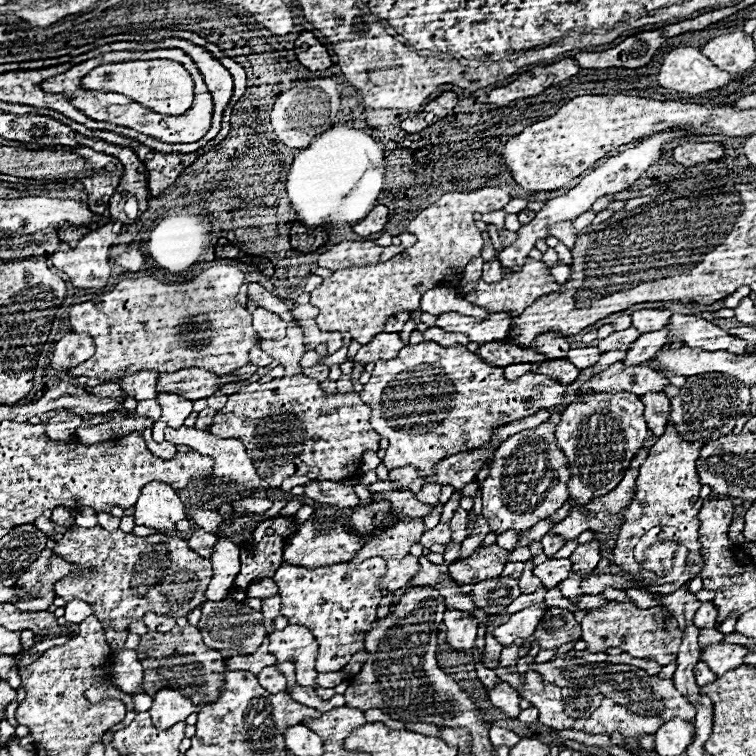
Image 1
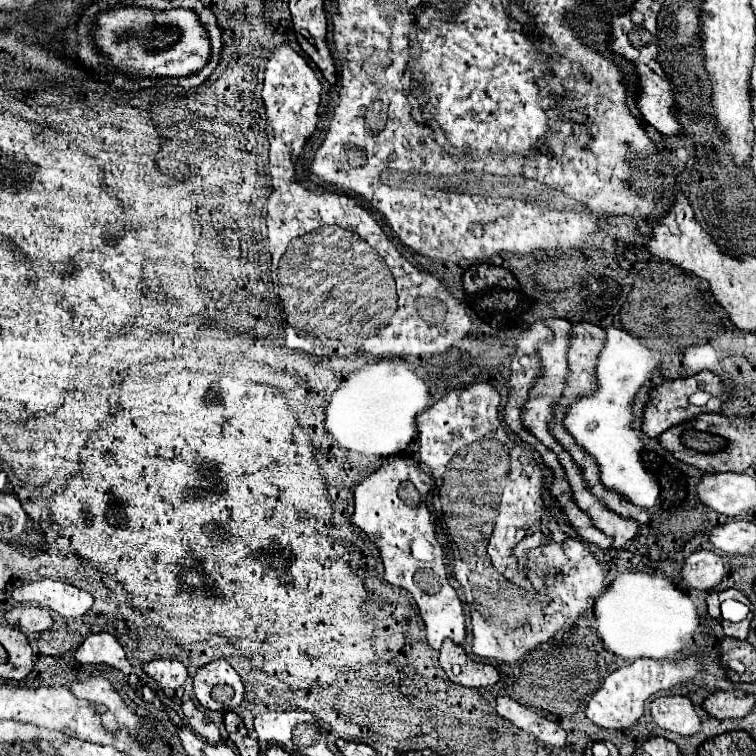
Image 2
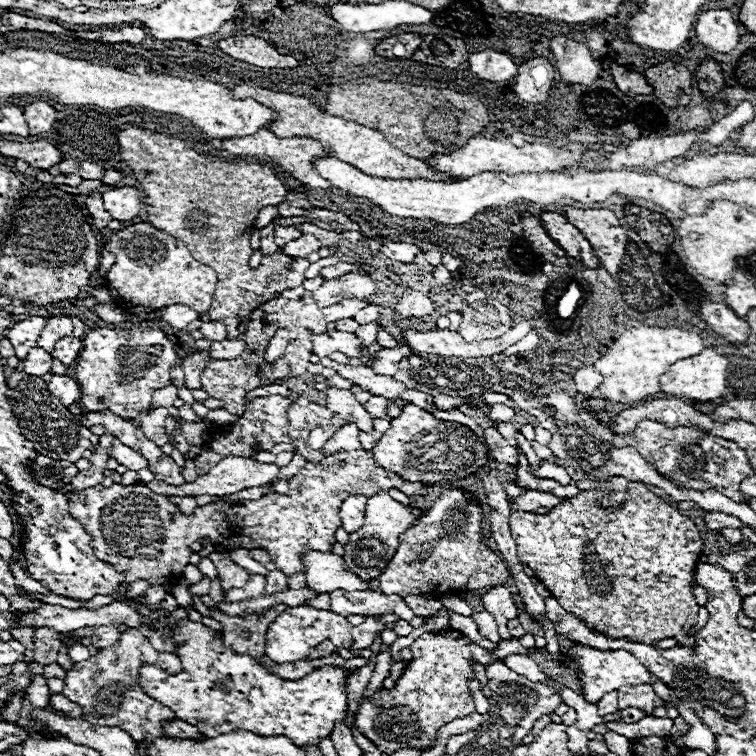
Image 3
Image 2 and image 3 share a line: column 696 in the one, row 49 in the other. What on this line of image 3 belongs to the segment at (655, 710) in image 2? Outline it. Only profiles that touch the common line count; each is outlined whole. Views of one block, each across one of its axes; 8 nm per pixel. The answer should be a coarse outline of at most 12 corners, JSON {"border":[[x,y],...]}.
{"border":[[706,10],[696,20],[696,38],[730,52],[738,24],[730,10]]}

